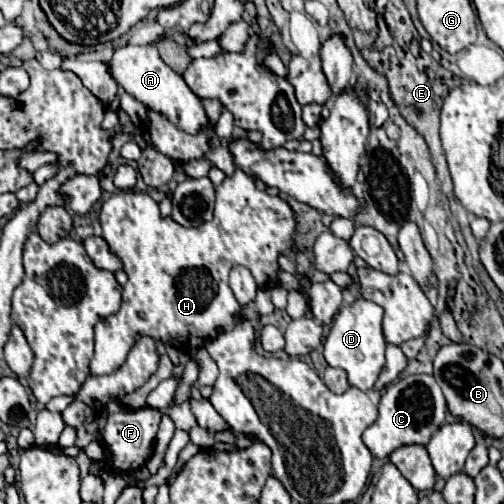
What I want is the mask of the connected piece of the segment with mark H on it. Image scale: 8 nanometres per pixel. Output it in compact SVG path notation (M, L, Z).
M236 169L232 177L226 177L222 181L222 185L216 189L216 209L214 209L214 219L208 221L208 223L202 223L198 227L182 227L178 225L172 217L162 217L160 215L160 207L158 203L148 195L148 193L142 193L142 191L120 191L120 193L114 193L110 195L102 207L100 207L100 225L102 225L102 239L110 245L110 251L122 261L122 267L124 271L128 273L128 283L124 285L122 289L122 307L118 313L110 315L110 317L104 317L102 321L98 321L96 325L96 347L94 347L94 357L90 361L90 373L92 375L108 375L112 371L116 371L124 361L126 361L126 355L128 351L132 349L134 345L134 339L136 335L148 335L152 337L154 341L162 341L162 343L172 343L178 351L186 351L186 353L196 353L198 349L206 347L208 341L212 341L218 333L224 333L224 331L230 331L238 325L238 319L242 315L242 305L236 301L230 285L228 285L228 275L234 267L242 265L246 269L250 269L252 277L256 279L258 287L266 285L266 287L278 287L280 285L280 279L278 279L278 271L280 271L280 265L278 265L278 257L280 255L290 255L294 251L294 233L296 233L296 225L298 225L298 219L296 219L296 213L294 209L280 197L272 197L264 191L260 191L256 185L254 185L254 179L250 179L242 169Z

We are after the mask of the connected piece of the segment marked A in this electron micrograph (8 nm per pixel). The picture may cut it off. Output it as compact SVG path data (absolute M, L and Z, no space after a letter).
M122 45L114 49L106 65L108 65L108 73L116 79L116 83L126 93L142 101L148 109L162 113L178 129L186 133L200 133L202 129L212 129L200 97L186 85L182 75L178 75L162 61L156 45Z

